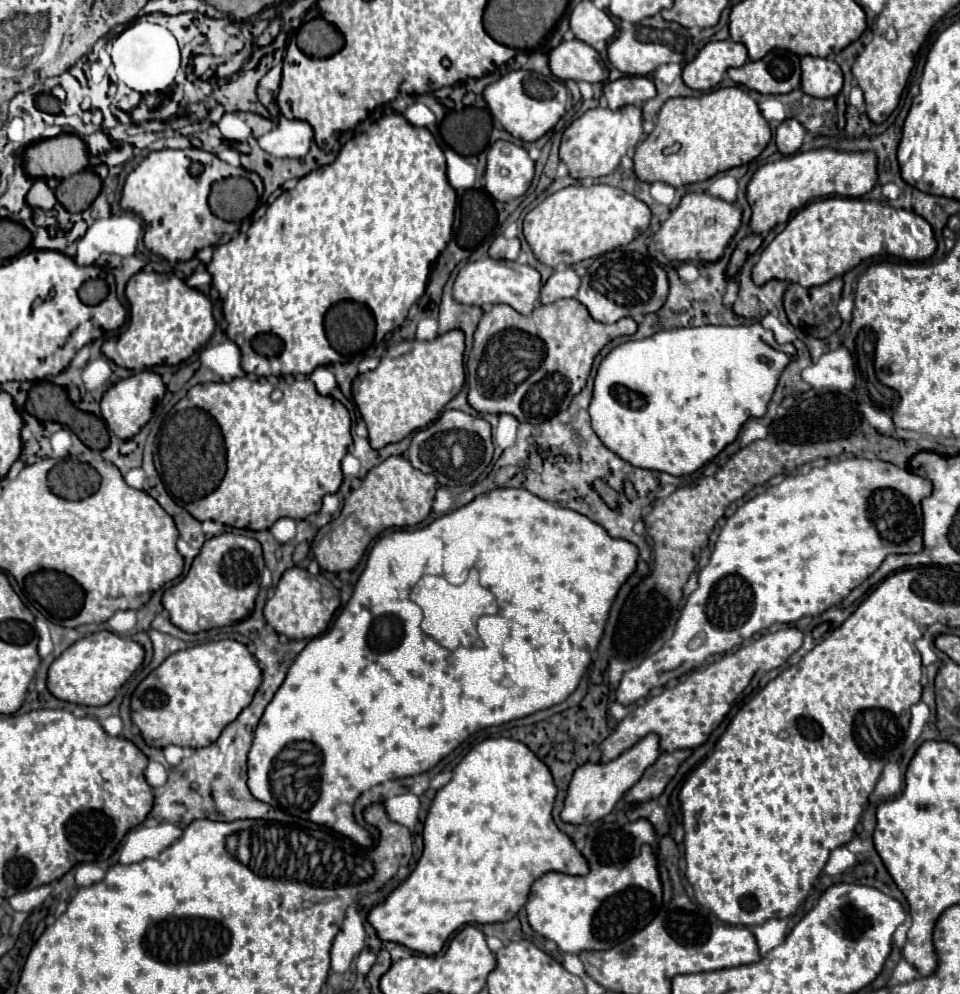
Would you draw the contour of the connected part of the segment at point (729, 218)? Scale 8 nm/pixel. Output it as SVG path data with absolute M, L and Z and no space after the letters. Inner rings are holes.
M685 194L679 206L671 212L671 216L661 224L661 228L649 238L649 256L653 256L659 264L667 266L671 262L715 262L727 242L733 238L741 224L741 208L735 204L723 202L709 194ZM707 220L715 220L713 226L705 226Z

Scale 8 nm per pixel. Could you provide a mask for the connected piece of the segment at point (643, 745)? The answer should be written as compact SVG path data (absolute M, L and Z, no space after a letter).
M647 734L643 740L639 740L633 748L623 752L619 758L611 762L585 762L581 764L573 780L569 784L569 794L565 798L561 818L563 822L571 824L585 824L585 822L595 822L603 816L607 816L615 804L627 794L627 790L643 776L647 766L653 766L661 754L659 748L659 736L657 734Z

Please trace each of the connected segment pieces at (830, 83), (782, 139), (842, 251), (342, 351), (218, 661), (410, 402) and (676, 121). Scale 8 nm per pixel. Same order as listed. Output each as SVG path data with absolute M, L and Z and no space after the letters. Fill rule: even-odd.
M803 56L801 70L801 90L805 94L811 94L813 98L831 98L839 94L843 86L843 74L833 60Z
M787 118L779 128L777 128L777 134L775 134L775 144L777 144L777 150L785 156L789 154L795 154L799 148L801 148L801 142L805 138L805 128L795 120L795 118Z
M825 198L807 204L789 220L785 230L761 252L751 276L757 286L763 286L769 280L785 280L811 288L821 286L835 276L843 276L861 260L873 256L921 261L933 256L935 248L937 242L929 222L915 212L875 200Z
M389 114L377 120L367 132L355 135L351 138L339 152L337 160L329 166L323 166L319 170L309 172L307 176L299 178L297 186L293 190L285 190L279 198L267 208L265 216L251 224L245 233L239 233L233 240L225 244L220 244L213 248L213 260L209 274L213 276L213 288L219 292L219 298L223 302L223 316L227 320L227 338L235 342L241 350L241 368L247 374L255 376L287 376L287 374L305 374L309 376L315 368L319 366L329 366L337 362L349 362L357 356L367 356L367 352L385 339L385 336L399 328L403 320L407 318L409 308L413 306L423 296L427 278L431 272L431 266L435 264L437 256L441 250L447 246L451 238L451 228L453 228L453 218L455 218L455 204L457 196L455 190L449 186L447 176L445 176L445 154L433 140L431 132L427 128L417 128L411 126L403 114ZM323 328L327 338L335 338L335 350L329 346L327 338L323 338Z
M219 640L211 644L193 646L181 652L171 654L159 668L155 668L135 690L131 698L131 722L141 730L141 736L151 748L165 748L169 744L175 746L209 746L213 744L223 728L231 724L241 710L253 700L261 684L261 670L257 660L249 650L235 640Z
M461 330L445 332L431 342L411 338L391 348L375 370L357 376L353 400L367 424L371 448L381 450L387 444L399 442L413 430L425 428L443 412L445 404L457 396L465 384L463 352L465 342Z
M733 86L695 98L671 98L659 110L653 132L635 150L635 176L641 182L651 184L659 180L673 188L681 188L751 162L765 150L769 140L769 124L743 88ZM675 142L681 144L679 152L663 154L663 150Z

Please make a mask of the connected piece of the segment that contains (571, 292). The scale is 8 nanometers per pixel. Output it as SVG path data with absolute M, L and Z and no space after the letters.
M557 268L541 288L541 304L551 304L561 298L573 298L579 290L579 276L573 268Z

